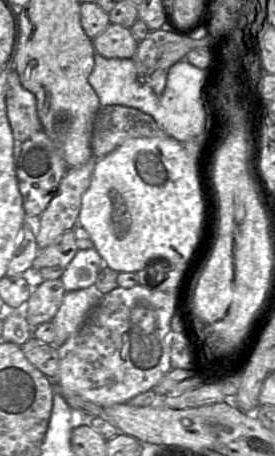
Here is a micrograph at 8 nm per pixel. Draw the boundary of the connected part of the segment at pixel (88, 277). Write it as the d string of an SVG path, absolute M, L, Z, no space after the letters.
M94 248L78 250L60 278L65 291L93 286L102 264L103 260Z

